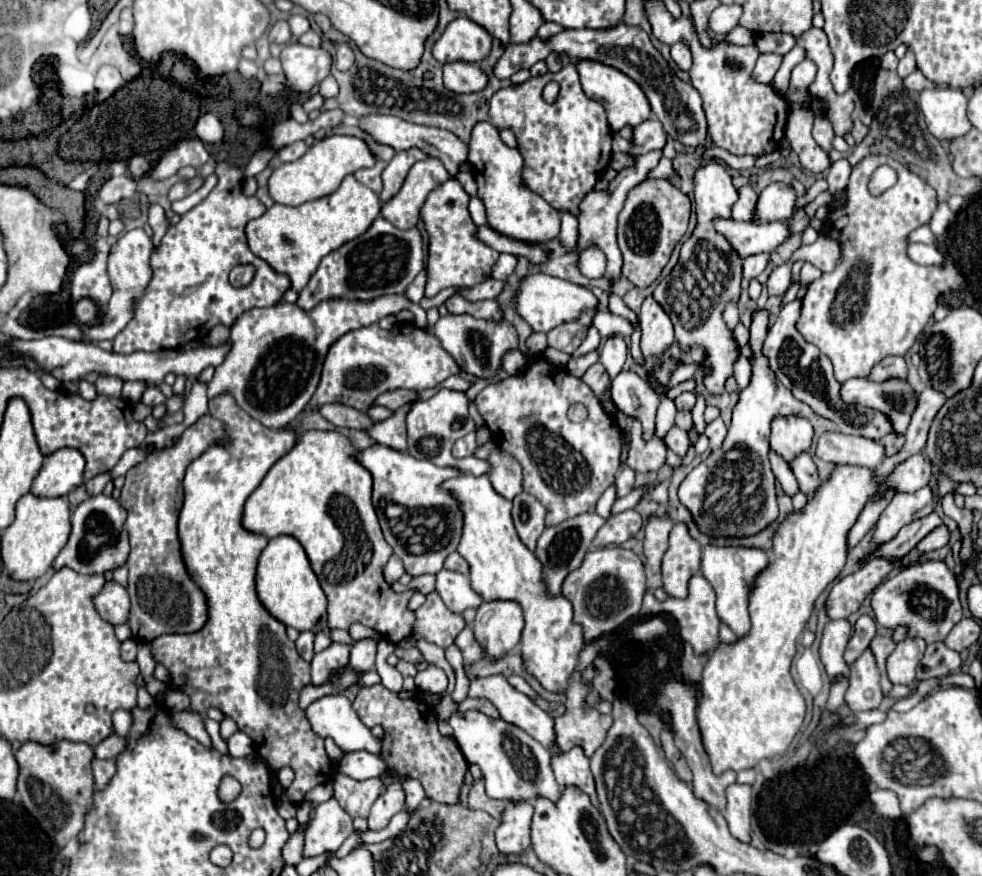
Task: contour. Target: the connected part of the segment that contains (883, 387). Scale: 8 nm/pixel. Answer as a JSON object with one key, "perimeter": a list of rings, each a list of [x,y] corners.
{"perimeter":[[[851,378],[841,384],[839,396],[847,404],[863,404],[893,418],[893,430],[905,432],[915,410],[917,398],[907,382],[871,382],[867,378]]]}

